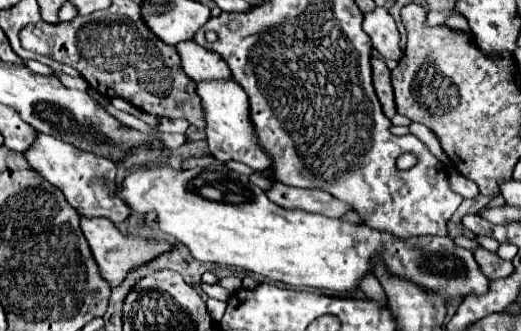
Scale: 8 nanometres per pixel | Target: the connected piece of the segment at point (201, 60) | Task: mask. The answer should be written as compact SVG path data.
M194 40L180 42L180 44L176 44L176 48L178 48L178 54L182 58L184 72L194 82L204 82L204 80L232 80L230 68L224 64L224 60L216 52L200 48Z

